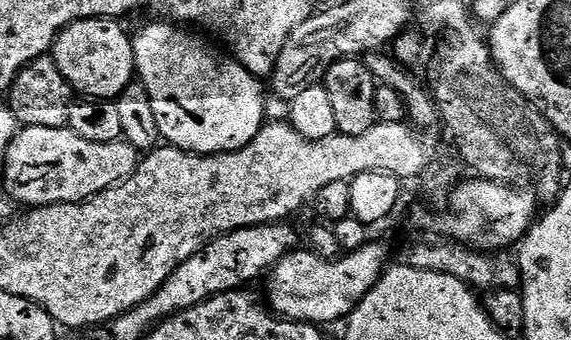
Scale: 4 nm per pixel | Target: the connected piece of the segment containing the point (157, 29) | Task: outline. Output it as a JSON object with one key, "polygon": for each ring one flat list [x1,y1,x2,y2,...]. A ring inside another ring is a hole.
{"polygon":[[173,23,161,24,165,25,149,25,133,37,133,60,136,76,145,84,143,93,155,111,162,138,170,146,202,155,235,153,248,148,267,124,262,82,248,73,228,52,205,45,203,38,196,37,201,36,196,32]]}

